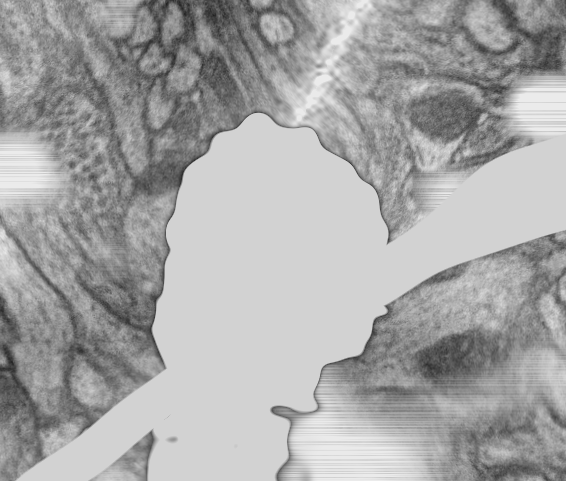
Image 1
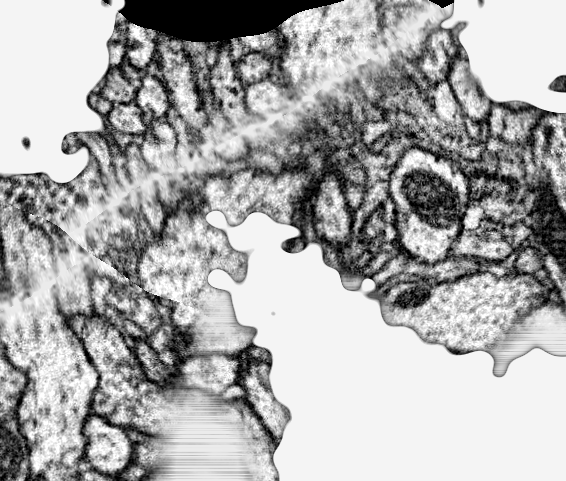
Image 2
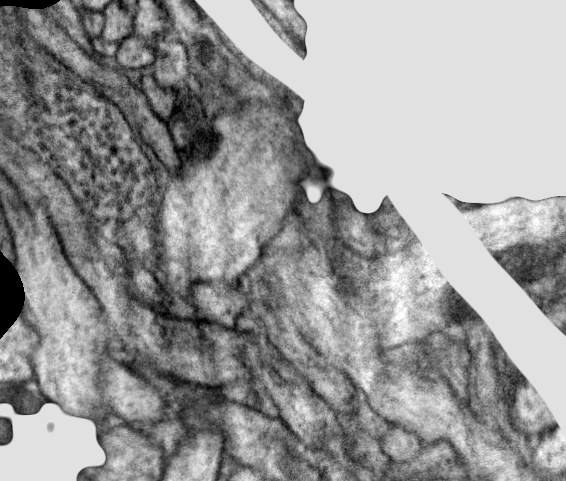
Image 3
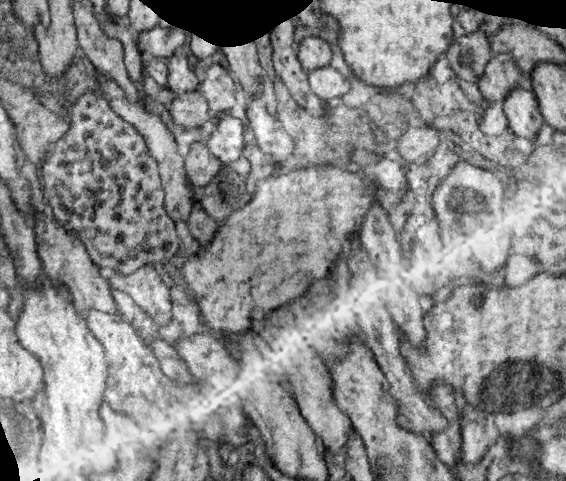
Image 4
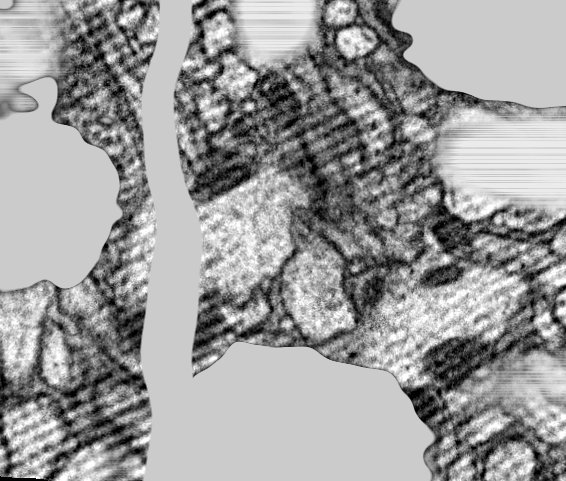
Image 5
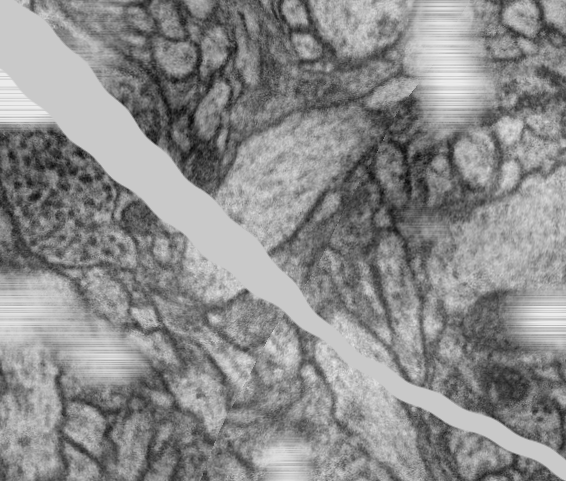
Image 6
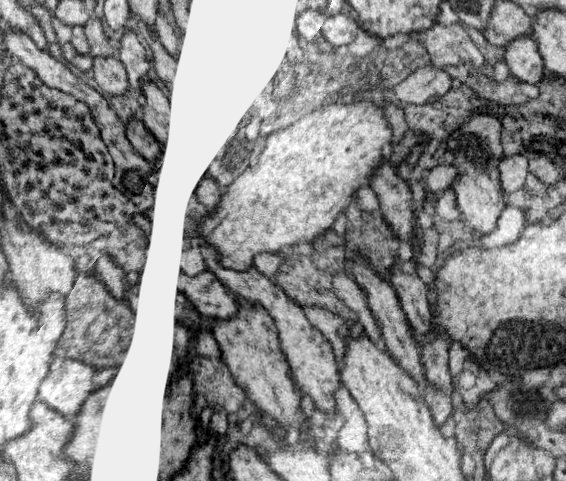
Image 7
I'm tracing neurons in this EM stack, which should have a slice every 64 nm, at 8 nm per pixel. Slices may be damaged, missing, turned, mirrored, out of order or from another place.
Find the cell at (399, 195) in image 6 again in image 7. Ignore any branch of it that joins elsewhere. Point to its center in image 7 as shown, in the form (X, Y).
(396, 196)

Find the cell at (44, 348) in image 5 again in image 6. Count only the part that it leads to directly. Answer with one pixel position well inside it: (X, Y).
(86, 426)

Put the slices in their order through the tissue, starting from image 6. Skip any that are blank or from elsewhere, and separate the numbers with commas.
6, 7, 4, 2, 3, 1, 5

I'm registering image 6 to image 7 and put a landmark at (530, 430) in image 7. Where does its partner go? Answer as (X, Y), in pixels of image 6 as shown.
(505, 408)

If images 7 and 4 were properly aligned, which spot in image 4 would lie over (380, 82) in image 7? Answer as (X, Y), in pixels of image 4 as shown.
(373, 137)

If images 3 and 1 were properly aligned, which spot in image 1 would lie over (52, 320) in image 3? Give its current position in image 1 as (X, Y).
(31, 322)

